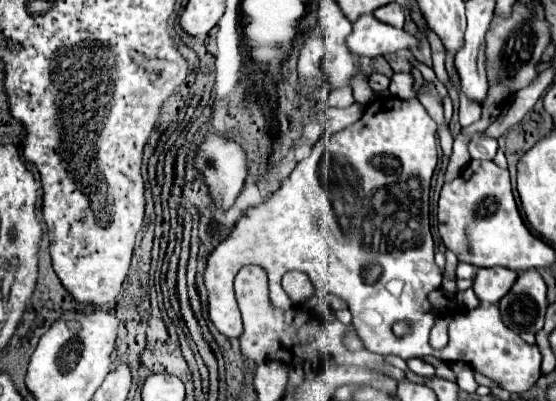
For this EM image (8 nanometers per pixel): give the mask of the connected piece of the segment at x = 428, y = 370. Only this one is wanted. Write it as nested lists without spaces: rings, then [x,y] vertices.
[[[411,358],[407,360],[407,365],[412,372],[422,377],[433,376],[435,374],[434,366],[421,358]]]

